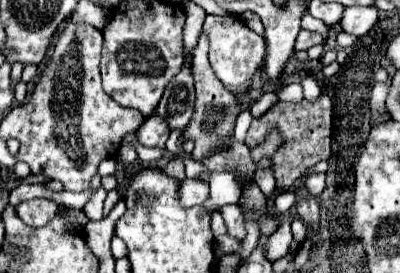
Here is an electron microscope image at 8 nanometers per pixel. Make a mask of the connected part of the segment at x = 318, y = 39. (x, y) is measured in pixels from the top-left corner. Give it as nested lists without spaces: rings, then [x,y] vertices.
[[[300,30],[298,38],[296,38],[296,52],[298,50],[308,50],[314,44],[322,44],[322,36],[314,34],[314,32],[308,32],[308,30]]]

